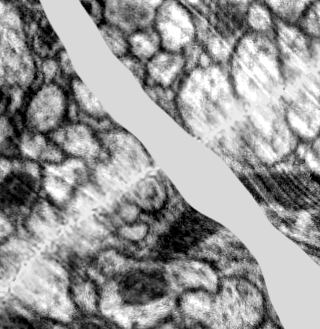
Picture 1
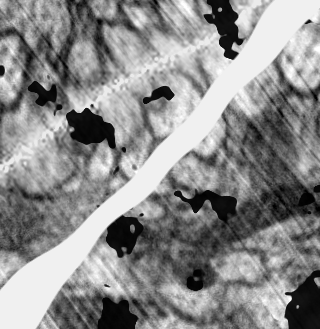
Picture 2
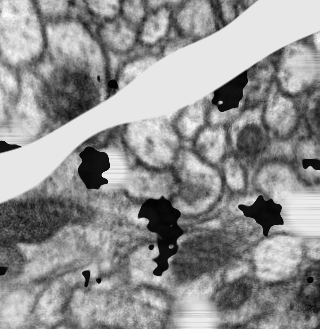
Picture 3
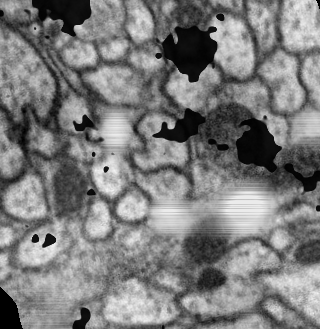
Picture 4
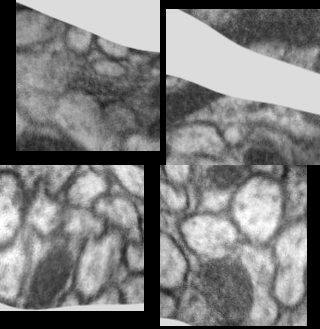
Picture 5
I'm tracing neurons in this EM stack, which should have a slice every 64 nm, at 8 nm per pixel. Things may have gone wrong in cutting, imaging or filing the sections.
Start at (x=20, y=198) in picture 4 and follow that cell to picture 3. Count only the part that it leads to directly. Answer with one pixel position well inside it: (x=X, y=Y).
(x=279, y=111)

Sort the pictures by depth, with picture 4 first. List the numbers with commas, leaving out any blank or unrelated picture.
4, 5, 2, 1, 3

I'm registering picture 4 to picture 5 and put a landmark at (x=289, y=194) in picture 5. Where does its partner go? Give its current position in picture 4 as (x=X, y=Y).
(x=257, y=27)

